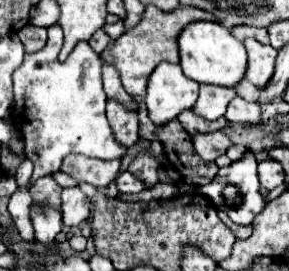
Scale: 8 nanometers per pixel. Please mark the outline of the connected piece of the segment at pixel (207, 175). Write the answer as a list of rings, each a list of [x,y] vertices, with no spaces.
[[[145,103],[139,105],[139,135],[147,141],[159,141],[167,153],[169,163],[181,173],[183,181],[189,185],[205,185],[213,181],[219,167],[205,163],[193,149],[191,135],[181,127],[177,119],[169,127],[153,127],[145,111]]]

